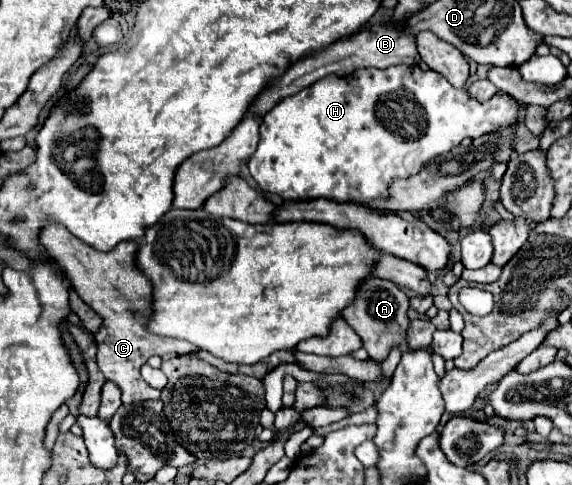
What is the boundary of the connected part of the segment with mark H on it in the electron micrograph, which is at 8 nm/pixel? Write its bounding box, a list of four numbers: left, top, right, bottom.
[248,66,520,202]

